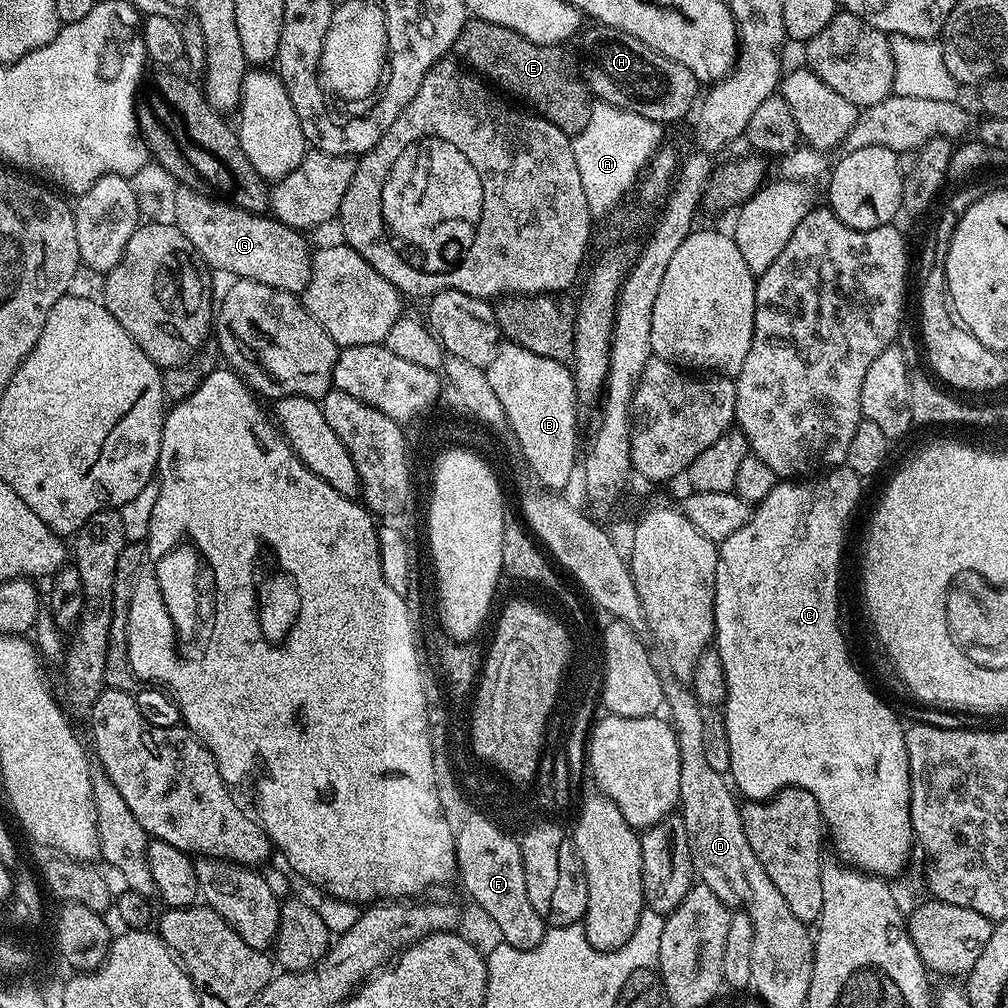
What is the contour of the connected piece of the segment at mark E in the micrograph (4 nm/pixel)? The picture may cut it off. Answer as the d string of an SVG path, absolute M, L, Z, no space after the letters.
M475 18L469 19L462 34L458 34L454 49L455 55L460 55L459 59L473 73L479 74L485 81L491 82L497 89L505 88L509 92L509 94L507 93L509 97L521 96L535 115L550 121L554 126L558 126L558 130L562 130L571 138L577 136L582 130L586 130L586 122L590 122L594 97L589 92L583 75L578 71L577 61L575 64L570 57L564 56L564 51L565 49L560 46L535 44L522 38L522 34L514 34L514 30L506 30L506 26L494 26L494 22Z

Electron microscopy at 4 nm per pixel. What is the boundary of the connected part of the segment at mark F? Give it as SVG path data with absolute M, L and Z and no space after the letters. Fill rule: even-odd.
M485 814L470 816L461 819L460 828L458 824L455 829L458 880L464 883L469 898L492 919L503 943L518 950L530 950L542 942L546 925L538 910L530 906L530 894L526 894L526 870L522 866L520 841Z

